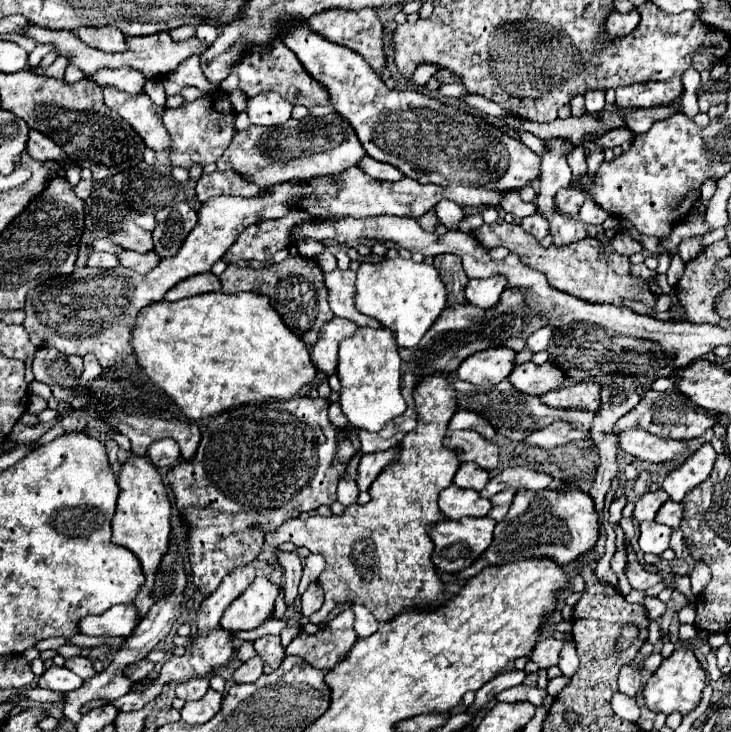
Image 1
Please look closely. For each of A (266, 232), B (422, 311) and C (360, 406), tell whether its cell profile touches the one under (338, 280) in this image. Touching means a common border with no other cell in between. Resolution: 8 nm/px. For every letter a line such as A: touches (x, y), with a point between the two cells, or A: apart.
A: apart
B: touches (356, 307)
C: touches (369, 326)

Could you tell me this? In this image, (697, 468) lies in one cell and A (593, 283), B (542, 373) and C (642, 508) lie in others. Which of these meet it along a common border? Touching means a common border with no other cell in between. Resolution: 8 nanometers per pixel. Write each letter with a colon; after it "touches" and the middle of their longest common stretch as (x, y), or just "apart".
A: apart
B: apart
C: touches (666, 492)

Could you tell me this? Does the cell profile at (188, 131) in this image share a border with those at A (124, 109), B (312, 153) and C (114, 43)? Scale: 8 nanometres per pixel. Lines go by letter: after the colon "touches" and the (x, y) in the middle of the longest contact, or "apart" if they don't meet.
A: touches (166, 130)
B: touches (227, 146)
C: apart

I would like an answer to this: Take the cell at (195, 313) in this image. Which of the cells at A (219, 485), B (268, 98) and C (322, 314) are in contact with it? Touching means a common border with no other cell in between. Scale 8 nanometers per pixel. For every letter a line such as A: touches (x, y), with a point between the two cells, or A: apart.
A: touches (251, 403)
B: apart
C: touches (273, 309)

